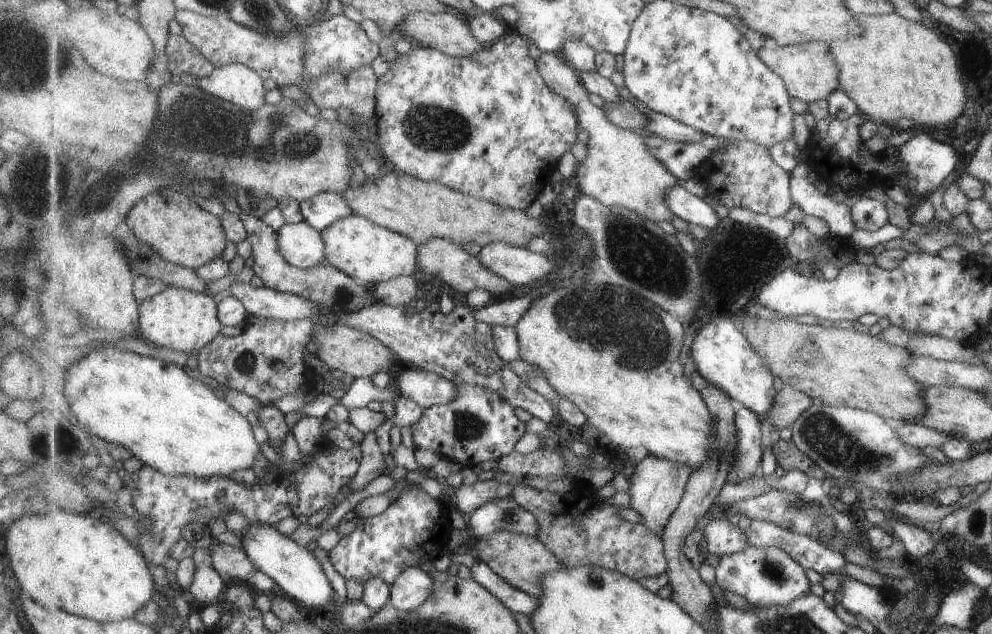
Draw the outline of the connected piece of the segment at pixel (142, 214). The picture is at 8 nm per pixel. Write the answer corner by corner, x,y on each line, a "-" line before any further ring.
169,187
141,198
129,212
126,225
139,240
151,244
164,260
189,269
221,258
228,241
221,217
201,208
187,194

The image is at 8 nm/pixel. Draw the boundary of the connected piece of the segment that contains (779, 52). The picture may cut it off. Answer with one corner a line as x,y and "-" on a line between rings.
769,37
757,52
760,58
785,80
791,98
813,104
817,100
828,100
833,92
841,88
841,66
833,56
831,43
815,41
781,46
777,40

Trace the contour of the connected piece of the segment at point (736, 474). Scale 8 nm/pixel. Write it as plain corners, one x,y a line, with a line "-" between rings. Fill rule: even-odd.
738,405
736,410
736,428
739,456
728,475
728,483
739,485
760,472
763,460
763,430
760,417
742,405

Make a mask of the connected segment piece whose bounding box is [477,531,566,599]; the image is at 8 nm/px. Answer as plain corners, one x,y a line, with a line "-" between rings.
505,531
497,532
489,538
478,539
477,552
479,561
487,564
508,584
530,596
537,596
539,599
543,598
543,594
545,594
541,578
566,568
557,554
549,550
537,536
533,535
527,536

